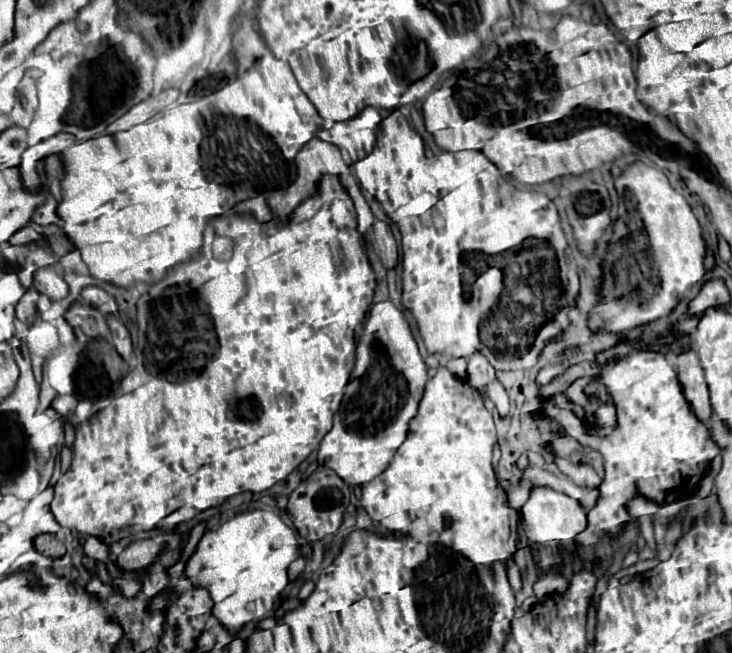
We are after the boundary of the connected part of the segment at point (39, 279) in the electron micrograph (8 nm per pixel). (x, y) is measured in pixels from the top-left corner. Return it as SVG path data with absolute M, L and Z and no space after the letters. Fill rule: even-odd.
M52 266L36 270L34 288L40 294L46 294L50 300L62 300L68 296L68 284L62 280L62 276L56 274L56 270Z

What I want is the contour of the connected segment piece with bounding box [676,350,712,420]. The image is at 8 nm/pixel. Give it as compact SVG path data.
M684 350L676 356L676 370L678 380L682 384L684 396L690 402L694 414L700 420L710 418L710 398L708 398L708 384L704 380L704 372L700 366L700 360L696 358L694 350Z

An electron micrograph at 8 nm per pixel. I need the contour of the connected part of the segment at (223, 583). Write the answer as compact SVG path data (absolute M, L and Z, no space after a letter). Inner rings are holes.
M250 510L234 516L216 530L206 530L194 554L188 558L184 576L198 586L210 588L214 616L236 634L246 622L262 620L272 612L276 598L288 584L286 566L298 558L298 542L274 510ZM242 558L244 566L242 566Z

